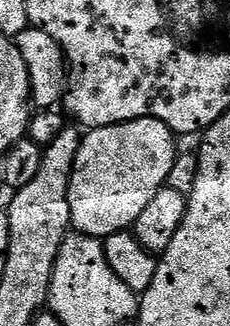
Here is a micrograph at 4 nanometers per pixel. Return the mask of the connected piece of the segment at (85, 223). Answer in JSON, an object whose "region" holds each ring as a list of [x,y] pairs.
{"region":[[[151,116],[140,120],[130,120],[124,124],[114,124],[104,128],[90,129],[83,136],[81,146],[77,150],[77,162],[73,166],[71,185],[69,186],[69,210],[71,211],[71,228],[76,233],[96,238],[106,238],[114,232],[130,229],[137,218],[141,218],[141,210],[149,206],[153,194],[166,185],[169,170],[173,170],[173,162],[177,155],[177,136],[170,126]]]}

